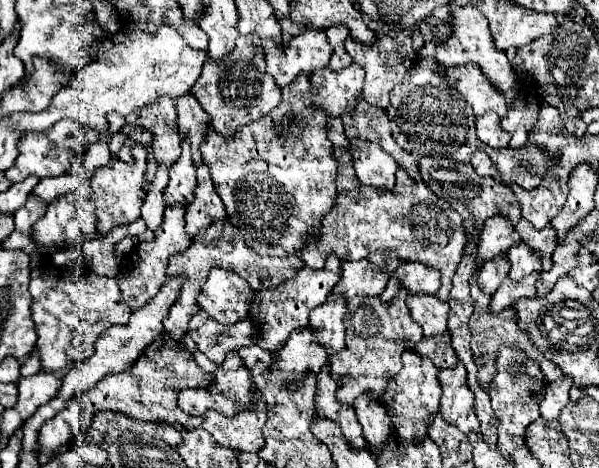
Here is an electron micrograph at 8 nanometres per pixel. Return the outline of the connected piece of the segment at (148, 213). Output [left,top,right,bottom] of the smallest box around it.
[142,166,168,230]

